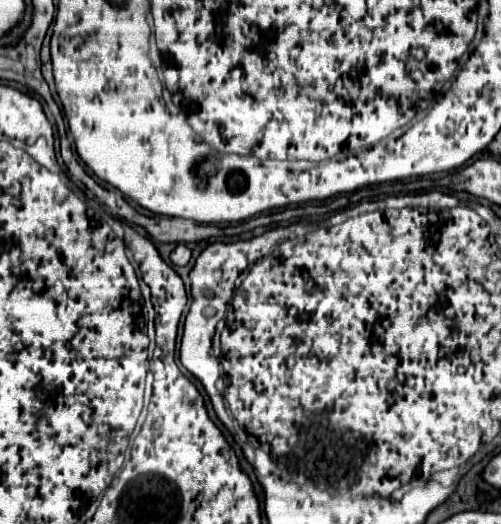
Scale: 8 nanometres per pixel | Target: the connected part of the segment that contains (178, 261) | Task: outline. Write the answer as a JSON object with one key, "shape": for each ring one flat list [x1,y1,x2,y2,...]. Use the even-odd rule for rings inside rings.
{"shape":[[178,244,178,246,172,250,170,260,172,260,172,264,176,264,176,266,186,266,188,260,190,260,190,250,188,250,184,244]]}

